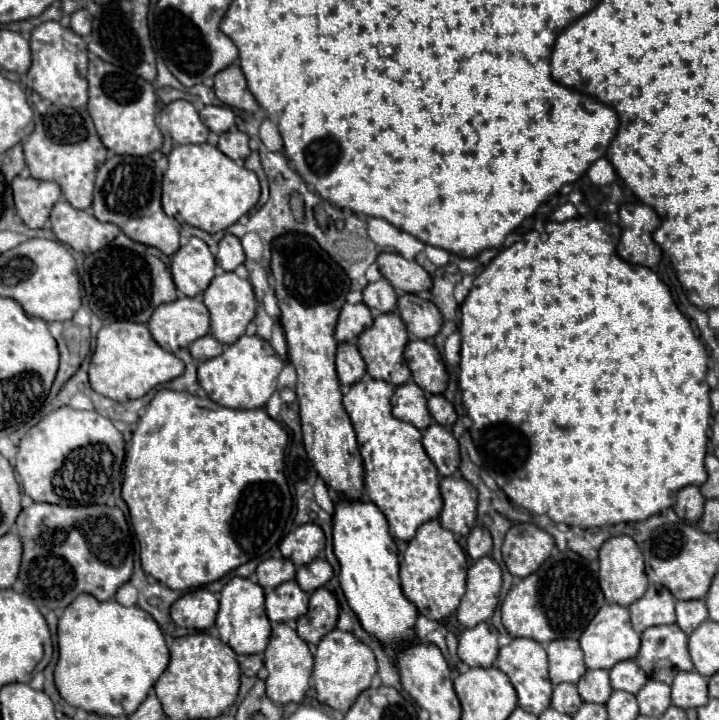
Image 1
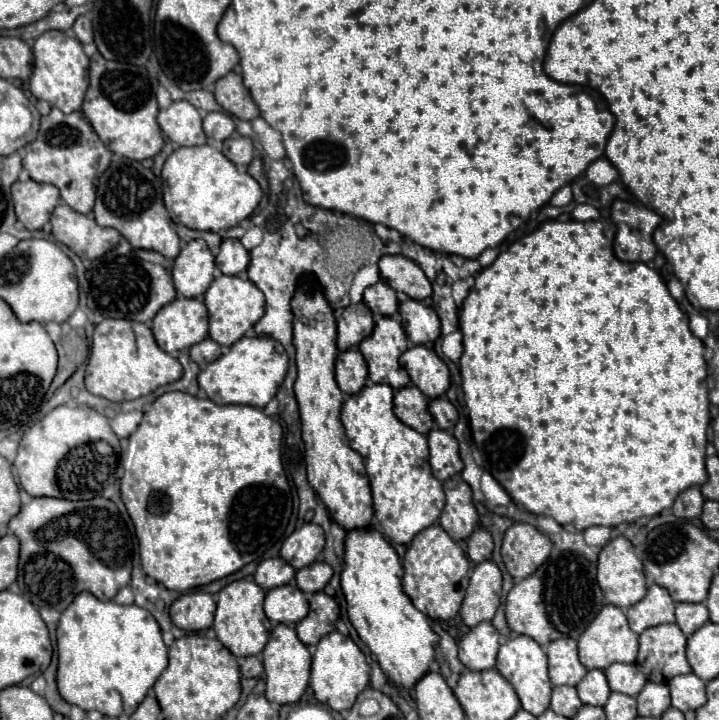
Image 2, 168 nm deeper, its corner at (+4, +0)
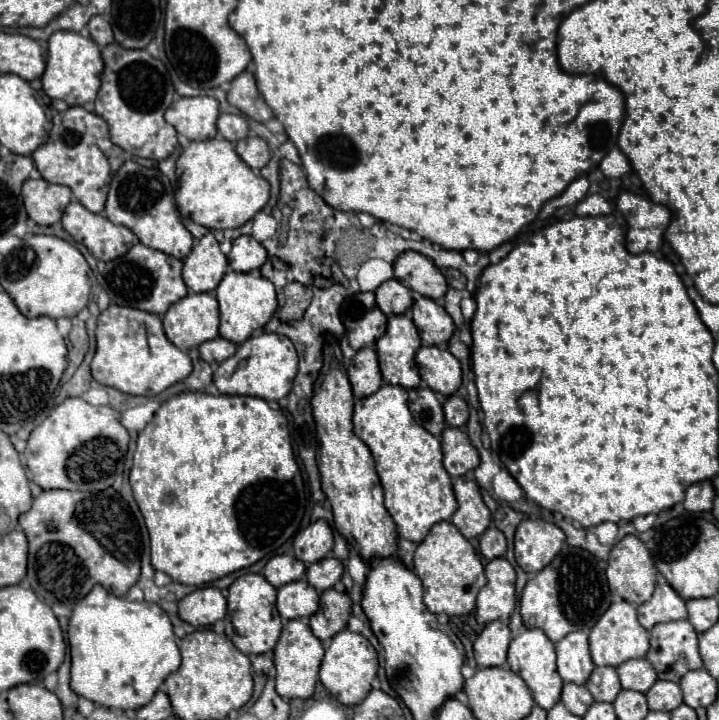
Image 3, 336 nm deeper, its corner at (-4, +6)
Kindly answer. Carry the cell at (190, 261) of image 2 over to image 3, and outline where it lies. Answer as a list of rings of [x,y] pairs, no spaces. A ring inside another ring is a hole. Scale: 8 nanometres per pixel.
[[[204,234],[190,254],[184,258],[184,282],[194,292],[210,292],[218,286],[224,272],[228,268],[228,260],[220,250],[214,234]]]

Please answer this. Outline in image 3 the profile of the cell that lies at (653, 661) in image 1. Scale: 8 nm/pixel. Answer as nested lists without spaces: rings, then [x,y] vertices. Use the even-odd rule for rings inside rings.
[[[688,620],[656,624],[650,630],[650,650],[646,654],[646,660],[652,664],[660,680],[670,680],[670,682],[680,682],[680,678],[686,672],[702,668],[702,658],[698,654],[698,636],[692,630],[692,624]]]

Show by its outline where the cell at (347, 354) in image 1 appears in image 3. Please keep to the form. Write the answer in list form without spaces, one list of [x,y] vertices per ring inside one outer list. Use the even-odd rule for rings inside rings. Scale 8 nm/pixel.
[[[362,348],[356,352],[348,368],[348,378],[356,398],[366,398],[380,388],[382,376],[378,370],[378,358],[374,348]]]

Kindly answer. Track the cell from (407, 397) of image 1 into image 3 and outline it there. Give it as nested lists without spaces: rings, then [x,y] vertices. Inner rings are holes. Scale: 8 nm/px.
[[[412,388],[408,396],[410,396],[410,410],[416,424],[420,424],[422,428],[426,428],[430,434],[438,438],[446,428],[446,422],[444,422],[442,406],[436,400],[434,392],[430,388]]]

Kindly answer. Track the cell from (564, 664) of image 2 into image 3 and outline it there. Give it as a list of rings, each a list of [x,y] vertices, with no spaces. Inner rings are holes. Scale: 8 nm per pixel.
[[[570,632],[560,642],[556,642],[558,656],[558,674],[564,682],[584,684],[588,674],[594,670],[594,662],[588,650],[588,634],[586,632]]]

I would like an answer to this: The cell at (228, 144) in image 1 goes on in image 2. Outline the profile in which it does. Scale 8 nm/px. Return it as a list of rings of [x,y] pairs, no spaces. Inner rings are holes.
[[[232,136],[228,140],[224,140],[224,146],[222,146],[222,152],[228,160],[232,160],[238,168],[246,168],[252,158],[254,158],[254,146],[252,146],[252,140],[250,138],[244,138],[244,136]]]

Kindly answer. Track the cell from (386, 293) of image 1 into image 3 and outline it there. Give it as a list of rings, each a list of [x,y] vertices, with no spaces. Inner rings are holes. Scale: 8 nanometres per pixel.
[[[390,278],[378,286],[376,304],[386,316],[404,314],[412,306],[412,290],[402,286],[396,278]]]

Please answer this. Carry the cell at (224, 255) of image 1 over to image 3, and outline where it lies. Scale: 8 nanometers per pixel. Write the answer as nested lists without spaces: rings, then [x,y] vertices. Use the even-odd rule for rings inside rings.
[[[238,236],[232,240],[228,262],[236,272],[250,272],[266,262],[266,250],[252,236]]]

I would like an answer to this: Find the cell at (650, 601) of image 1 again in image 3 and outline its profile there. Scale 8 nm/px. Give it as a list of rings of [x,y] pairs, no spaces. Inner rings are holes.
[[[660,580],[656,584],[656,590],[654,590],[650,600],[638,606],[638,620],[648,630],[654,624],[670,622],[670,620],[682,620],[686,616],[688,616],[686,602],[664,580]]]

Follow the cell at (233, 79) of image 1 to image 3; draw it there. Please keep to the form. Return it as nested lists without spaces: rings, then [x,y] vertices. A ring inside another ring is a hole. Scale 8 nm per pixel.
[[[250,70],[240,72],[232,80],[232,88],[228,90],[228,102],[242,114],[254,118],[256,122],[266,122],[268,118],[272,118],[272,110],[260,96],[256,88],[256,78]]]

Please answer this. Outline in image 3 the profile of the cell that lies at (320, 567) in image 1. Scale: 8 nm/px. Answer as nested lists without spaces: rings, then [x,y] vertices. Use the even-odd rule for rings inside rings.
[[[324,558],[320,562],[308,564],[306,576],[308,576],[308,582],[312,586],[316,586],[318,592],[324,592],[328,588],[334,588],[334,584],[340,580],[342,572],[344,572],[344,566],[342,566],[340,560]]]

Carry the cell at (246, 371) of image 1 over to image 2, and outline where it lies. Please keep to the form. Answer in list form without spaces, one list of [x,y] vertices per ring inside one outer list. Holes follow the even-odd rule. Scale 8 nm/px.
[[[256,336],[240,338],[226,354],[210,362],[198,376],[200,388],[216,404],[248,404],[264,408],[274,396],[288,372],[288,354],[278,340]]]

